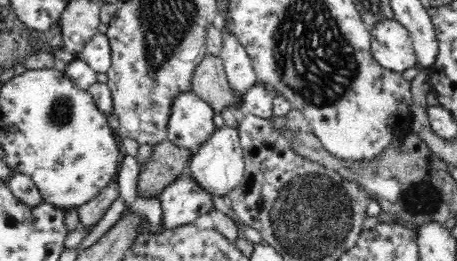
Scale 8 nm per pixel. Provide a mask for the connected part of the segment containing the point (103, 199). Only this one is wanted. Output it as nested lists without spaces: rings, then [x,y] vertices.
[[[111,180],[109,185],[98,193],[97,197],[81,204],[78,207],[80,223],[89,232],[101,221],[108,208],[120,196],[119,182]]]

